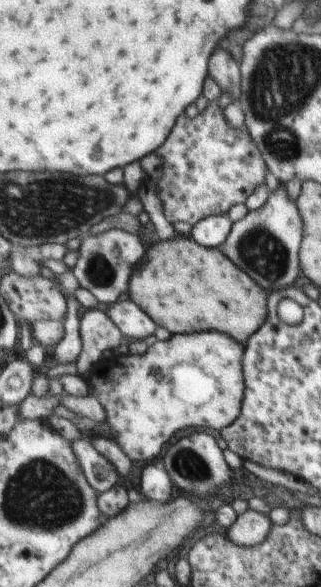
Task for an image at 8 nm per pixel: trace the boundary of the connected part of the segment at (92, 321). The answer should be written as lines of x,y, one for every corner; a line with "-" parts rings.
99,309
82,310
80,336
83,339
82,349
75,362
78,374
89,371
101,361
103,352
112,351
126,342
120,339
120,332
109,316

